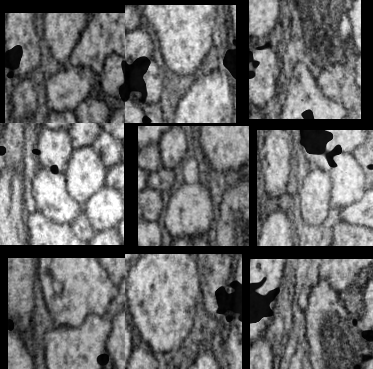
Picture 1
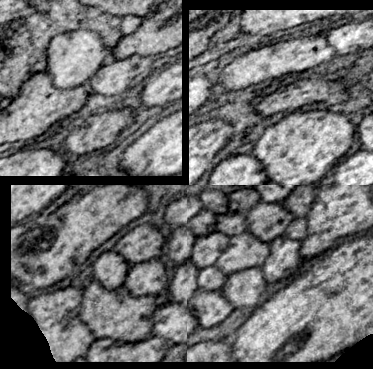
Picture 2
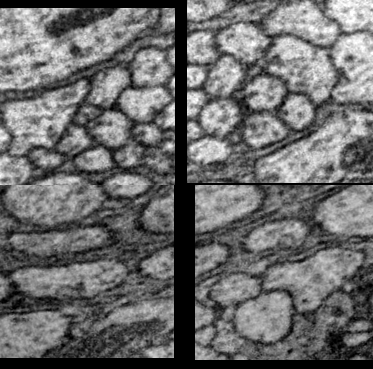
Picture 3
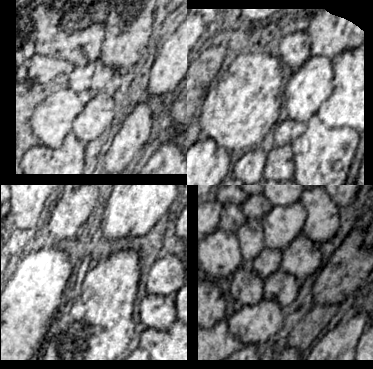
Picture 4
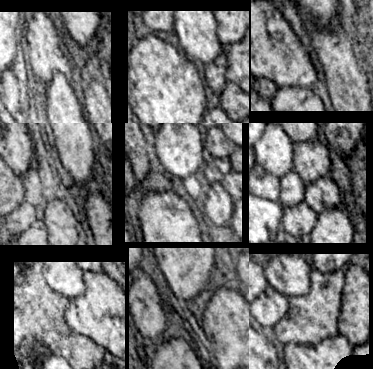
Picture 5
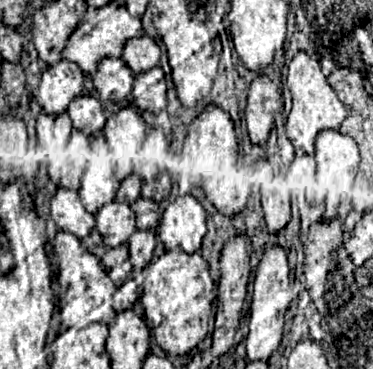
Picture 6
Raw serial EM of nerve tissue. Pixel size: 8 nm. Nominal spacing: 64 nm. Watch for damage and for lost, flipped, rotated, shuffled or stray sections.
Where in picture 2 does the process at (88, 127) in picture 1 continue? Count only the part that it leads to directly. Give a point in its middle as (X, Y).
(210, 278)

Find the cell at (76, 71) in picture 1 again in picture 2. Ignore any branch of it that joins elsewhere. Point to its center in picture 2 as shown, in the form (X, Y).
(177, 324)

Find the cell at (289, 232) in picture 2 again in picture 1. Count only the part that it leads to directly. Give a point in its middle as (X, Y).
(82, 227)

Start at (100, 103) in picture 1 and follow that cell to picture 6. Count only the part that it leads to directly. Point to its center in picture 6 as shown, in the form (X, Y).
(87, 112)

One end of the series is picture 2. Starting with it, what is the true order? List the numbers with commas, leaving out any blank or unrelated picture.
2, 3, 6, 4, 5, 1

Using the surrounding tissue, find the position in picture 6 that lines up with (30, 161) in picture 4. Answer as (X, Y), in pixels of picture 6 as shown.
(337, 113)

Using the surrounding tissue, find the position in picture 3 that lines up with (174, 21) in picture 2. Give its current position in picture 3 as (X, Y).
(145, 325)

